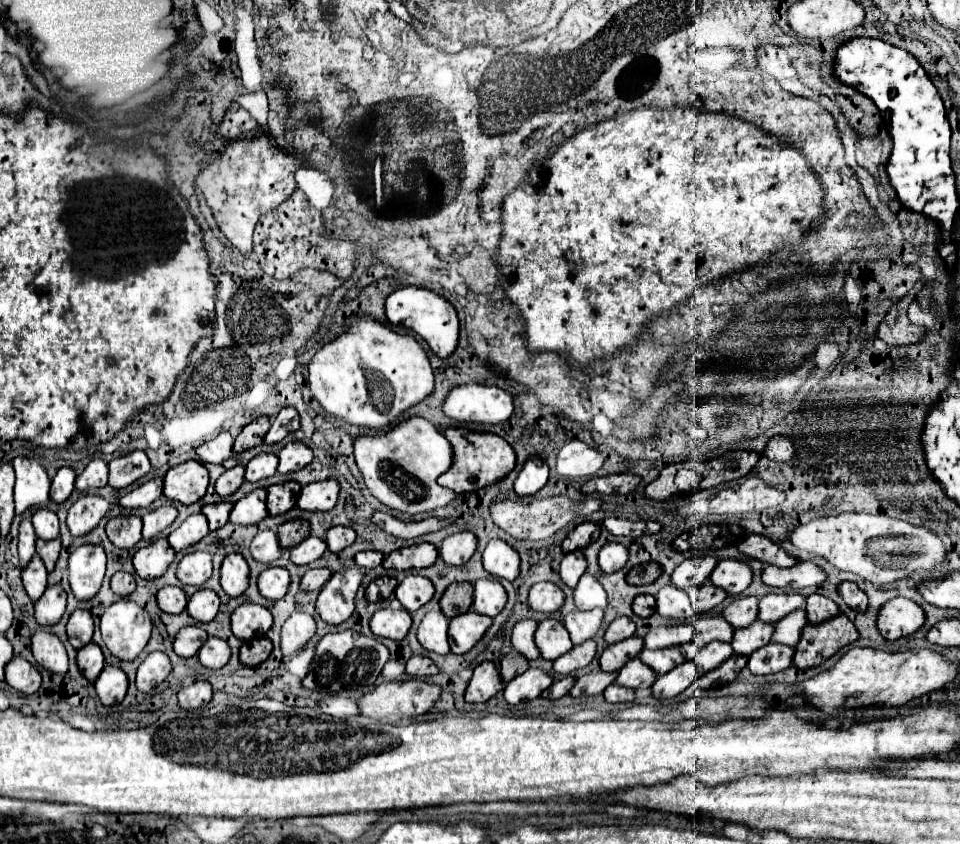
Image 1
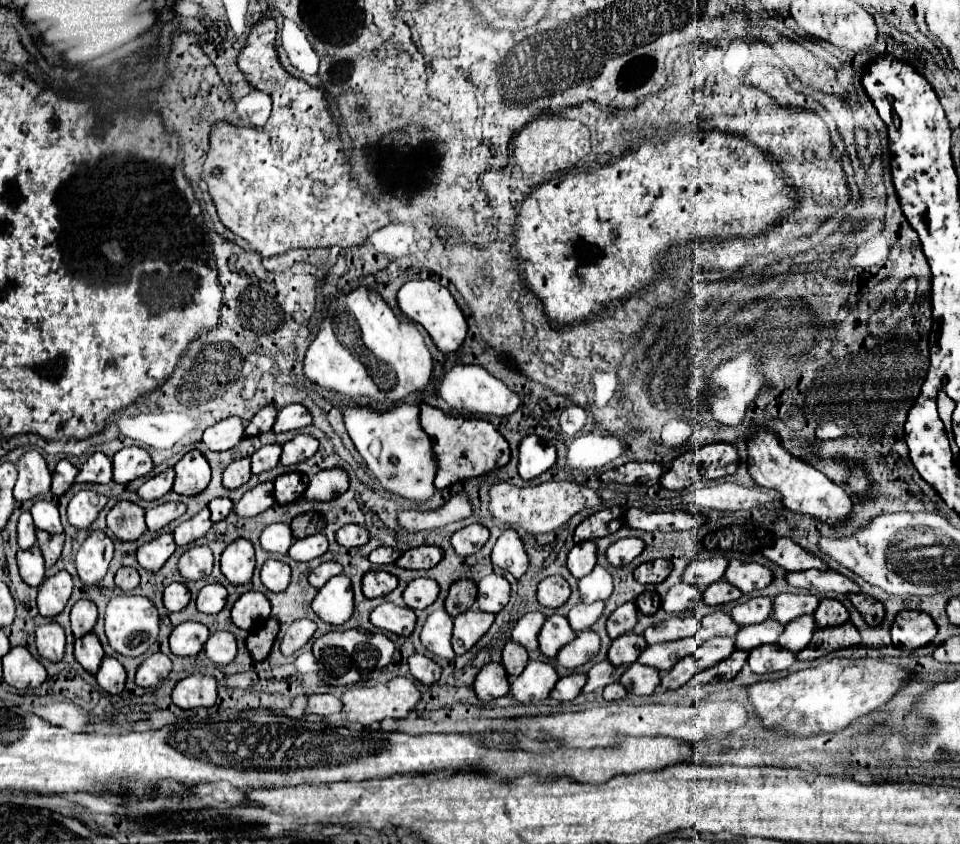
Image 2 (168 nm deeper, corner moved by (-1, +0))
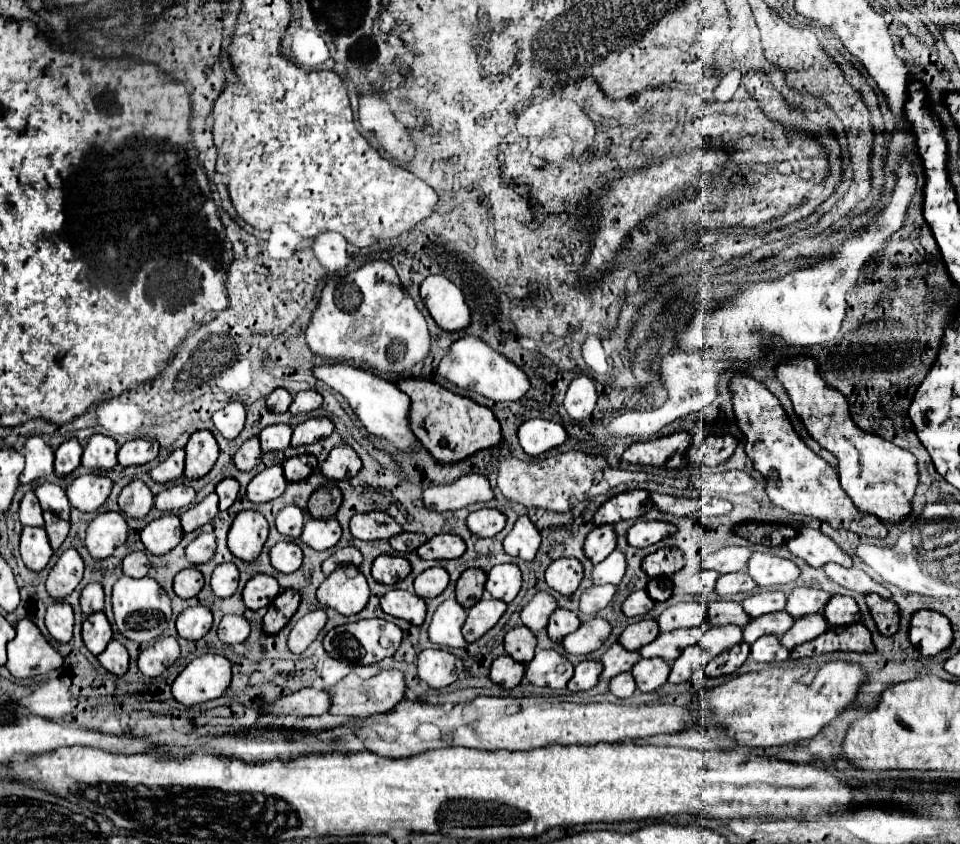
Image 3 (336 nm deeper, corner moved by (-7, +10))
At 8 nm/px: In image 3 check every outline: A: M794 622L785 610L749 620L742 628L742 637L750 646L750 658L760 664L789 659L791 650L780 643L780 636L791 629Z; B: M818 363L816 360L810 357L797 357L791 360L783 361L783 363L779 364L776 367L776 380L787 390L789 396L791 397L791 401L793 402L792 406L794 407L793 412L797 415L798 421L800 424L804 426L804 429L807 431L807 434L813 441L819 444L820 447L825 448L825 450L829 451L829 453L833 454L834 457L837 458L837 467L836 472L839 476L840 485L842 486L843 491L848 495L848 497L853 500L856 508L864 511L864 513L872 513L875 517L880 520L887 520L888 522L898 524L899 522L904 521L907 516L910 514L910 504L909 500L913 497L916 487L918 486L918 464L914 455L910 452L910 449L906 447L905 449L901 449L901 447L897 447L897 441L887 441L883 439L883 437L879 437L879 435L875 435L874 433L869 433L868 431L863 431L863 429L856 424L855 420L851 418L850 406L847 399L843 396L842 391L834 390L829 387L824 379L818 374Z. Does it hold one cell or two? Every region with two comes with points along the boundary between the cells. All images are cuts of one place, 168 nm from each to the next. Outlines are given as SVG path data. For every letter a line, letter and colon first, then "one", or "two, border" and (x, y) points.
A: two, border (779, 636), (771, 633), (761, 635), (750, 646)
B: one

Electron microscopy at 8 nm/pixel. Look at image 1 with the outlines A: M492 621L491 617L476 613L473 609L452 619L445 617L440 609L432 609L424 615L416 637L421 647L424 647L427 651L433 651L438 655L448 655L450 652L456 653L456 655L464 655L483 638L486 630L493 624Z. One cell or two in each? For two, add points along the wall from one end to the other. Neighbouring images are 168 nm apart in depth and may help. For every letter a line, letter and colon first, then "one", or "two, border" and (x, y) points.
A: two, border (449, 619), (448, 644), (451, 651)

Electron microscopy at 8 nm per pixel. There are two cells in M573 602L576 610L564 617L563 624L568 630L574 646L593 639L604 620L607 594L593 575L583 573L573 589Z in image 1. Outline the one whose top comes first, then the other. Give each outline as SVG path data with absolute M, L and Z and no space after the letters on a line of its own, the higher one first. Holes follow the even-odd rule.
M583 573L573 589L573 602L579 611L593 611L595 609L606 610L608 606L607 594L593 575Z
M574 610L564 617L563 624L568 630L571 644L574 646L593 639L601 628L605 610L593 611Z

